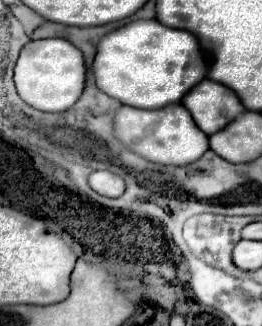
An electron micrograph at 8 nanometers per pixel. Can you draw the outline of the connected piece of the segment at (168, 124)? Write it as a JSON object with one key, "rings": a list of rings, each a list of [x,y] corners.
{"rings":[[[171,104],[159,110],[141,110],[133,106],[121,106],[115,114],[115,136],[129,150],[137,152],[145,160],[165,166],[185,166],[199,160],[209,150],[207,136],[193,124],[183,104]]]}

